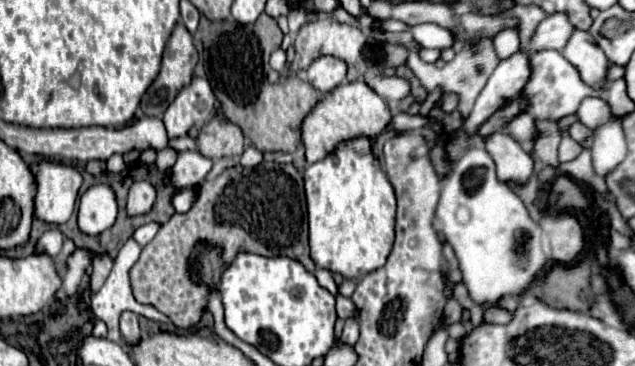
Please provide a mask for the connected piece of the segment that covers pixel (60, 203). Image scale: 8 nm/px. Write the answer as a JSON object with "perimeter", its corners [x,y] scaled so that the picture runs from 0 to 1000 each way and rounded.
{"perimeter":[[[63,437],[47,448],[47,470],[57,503],[54,579],[76,612],[101,612],[117,579],[129,481],[120,459]]]}

